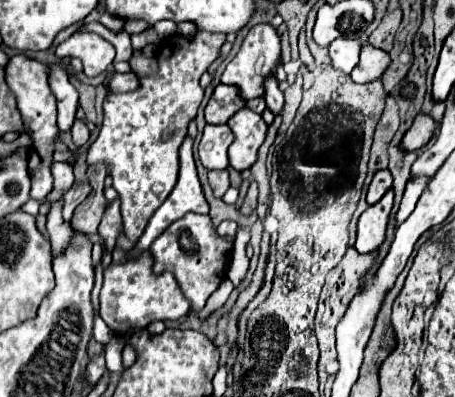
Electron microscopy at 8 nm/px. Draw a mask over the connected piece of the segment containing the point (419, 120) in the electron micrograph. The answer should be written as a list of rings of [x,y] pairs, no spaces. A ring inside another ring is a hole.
[[[418,115],[414,119],[412,127],[402,137],[400,149],[402,151],[418,151],[418,149],[422,149],[430,141],[432,133],[434,133],[434,121],[428,115]]]

